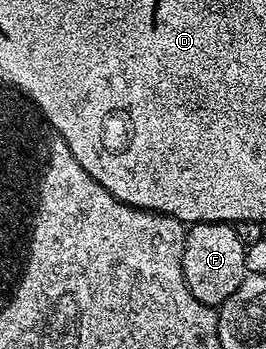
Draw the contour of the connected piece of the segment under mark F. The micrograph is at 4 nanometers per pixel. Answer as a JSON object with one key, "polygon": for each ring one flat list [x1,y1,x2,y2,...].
{"polygon":[[200,221,183,234,183,253,179,256,183,282,193,300,200,306,218,307,243,280,243,251,245,246,231,234,232,226,222,221]]}

